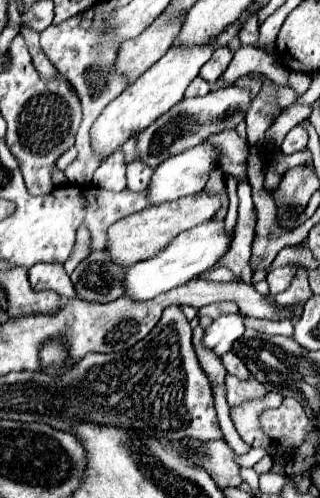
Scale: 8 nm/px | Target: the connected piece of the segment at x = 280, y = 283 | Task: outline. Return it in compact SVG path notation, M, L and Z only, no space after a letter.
M286 264L286 266L280 266L280 268L272 270L272 272L266 276L266 280L268 280L268 284L270 284L270 294L274 296L274 294L278 294L278 292L284 292L284 290L290 286L296 270L298 270L298 268L296 268L294 264Z

